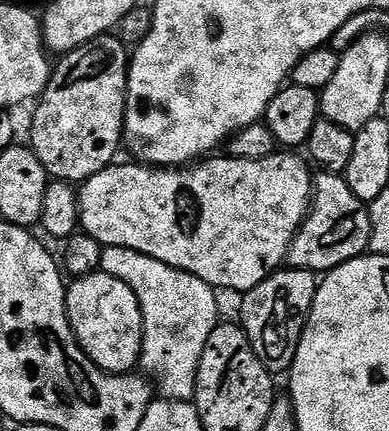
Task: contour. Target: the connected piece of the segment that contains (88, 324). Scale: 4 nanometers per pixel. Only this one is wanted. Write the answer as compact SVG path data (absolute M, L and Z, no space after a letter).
M102 272L76 277L67 286L67 319L80 348L87 353L87 359L94 366L100 366L109 374L126 374L138 367L143 343L143 317L137 296L133 296L133 288L129 288L129 284L121 284L121 280L113 280L113 276Z

